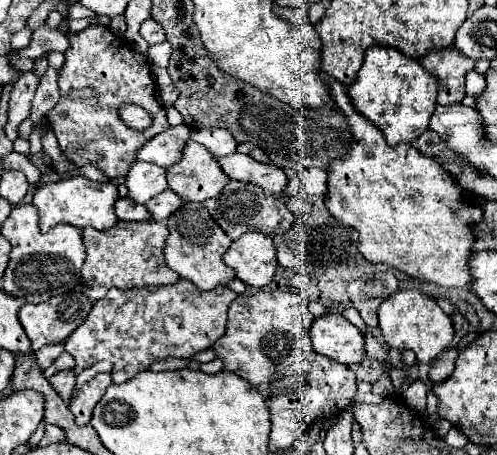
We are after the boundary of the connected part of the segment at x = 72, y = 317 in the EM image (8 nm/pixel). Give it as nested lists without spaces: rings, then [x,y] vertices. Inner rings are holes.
[[[69,293],[69,295],[55,295],[49,301],[43,301],[39,305],[25,303],[19,309],[19,321],[31,339],[31,349],[37,351],[43,345],[55,345],[55,343],[65,343],[65,339],[87,319],[93,303],[83,295],[83,293]]]

